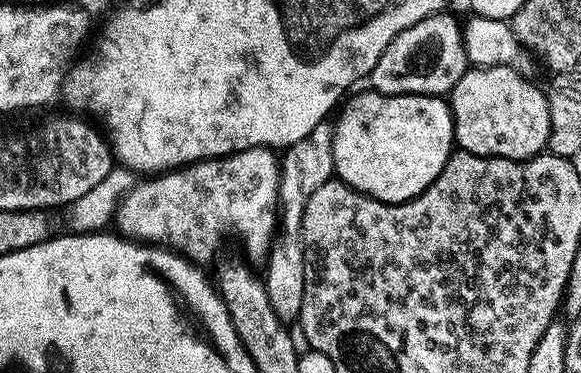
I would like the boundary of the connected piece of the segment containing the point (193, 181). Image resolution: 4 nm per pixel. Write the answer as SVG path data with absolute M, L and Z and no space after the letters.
M259 146L229 154L226 158L209 158L203 162L193 162L191 166L179 170L147 177L132 186L128 195L120 202L114 219L115 229L134 242L147 242L174 250L197 264L205 264L219 252L224 234L237 234L244 245L243 253L249 259L267 259L278 229L280 164L281 159L275 149Z

